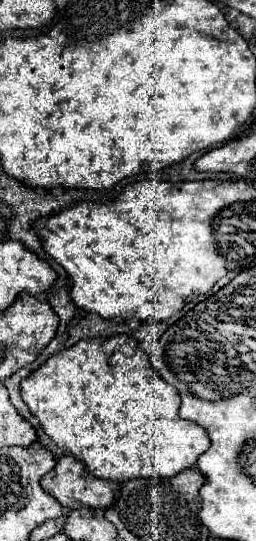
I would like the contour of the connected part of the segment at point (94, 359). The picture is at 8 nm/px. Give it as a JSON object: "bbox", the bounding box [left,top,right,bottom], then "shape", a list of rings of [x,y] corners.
{"bbox":[20,336,210,482],"shape":[[[110,336],[110,338],[94,338],[94,340],[82,340],[78,344],[74,344],[72,348],[66,348],[66,350],[60,350],[58,354],[52,354],[44,366],[40,366],[30,378],[26,378],[20,386],[22,390],[22,400],[26,402],[26,406],[30,408],[30,412],[40,420],[40,426],[42,430],[64,450],[64,452],[70,452],[76,460],[84,462],[86,470],[96,476],[96,478],[102,478],[102,480],[114,480],[114,482],[126,482],[126,480],[132,480],[132,478],[172,478],[176,474],[180,474],[182,470],[188,470],[188,468],[194,468],[196,466],[196,460],[200,458],[200,454],[204,454],[208,448],[210,448],[210,440],[208,440],[208,434],[206,430],[202,430],[200,426],[192,424],[192,422],[186,422],[178,416],[178,408],[180,408],[180,396],[178,396],[178,390],[170,384],[166,384],[152,368],[150,360],[148,360],[148,354],[142,352],[138,348],[138,342],[132,338],[132,336]]]}

